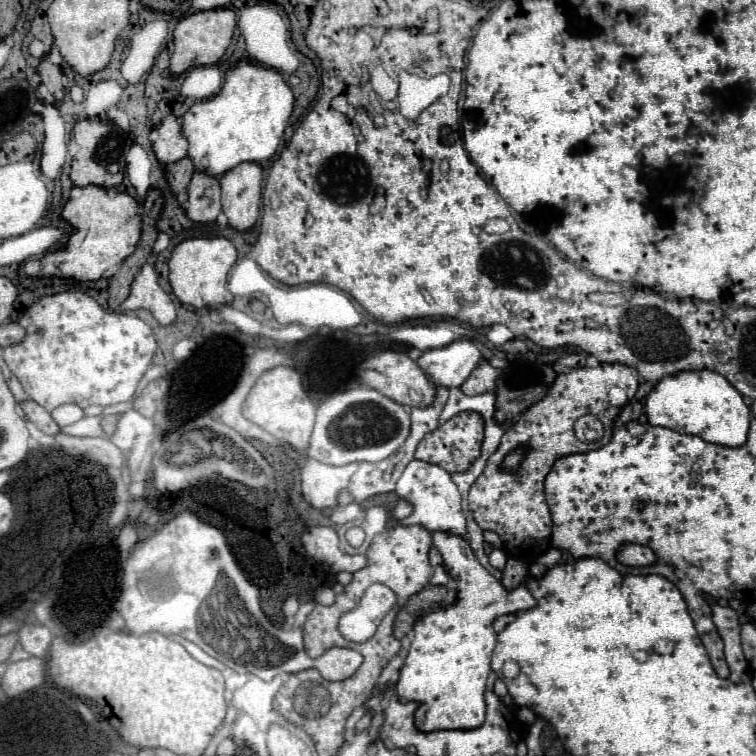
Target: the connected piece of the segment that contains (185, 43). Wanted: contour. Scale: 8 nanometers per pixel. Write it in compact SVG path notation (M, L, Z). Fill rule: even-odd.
M222 8L196 12L192 16L182 18L174 28L174 54L170 56L170 68L168 68L170 74L180 76L194 66L218 64L232 40L234 28L236 28L236 14L232 10L222 10Z

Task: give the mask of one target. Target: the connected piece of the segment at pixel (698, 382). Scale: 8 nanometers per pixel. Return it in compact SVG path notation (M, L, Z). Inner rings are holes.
M678 372L662 378L646 400L646 416L654 426L664 426L680 434L694 434L712 444L742 446L748 436L750 408L742 394L718 372Z

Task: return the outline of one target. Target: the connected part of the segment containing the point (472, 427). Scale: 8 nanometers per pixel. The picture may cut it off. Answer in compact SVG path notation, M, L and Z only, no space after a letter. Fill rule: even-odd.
M460 412L452 420L448 420L446 424L430 432L426 440L422 440L422 444L418 446L416 458L430 460L432 464L442 464L442 468L454 474L454 472L462 472L462 468L470 466L470 460L478 458L480 444L482 444L482 418L476 412Z

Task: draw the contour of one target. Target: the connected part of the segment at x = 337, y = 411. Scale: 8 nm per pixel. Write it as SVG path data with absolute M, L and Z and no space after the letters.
M358 386L334 392L318 404L316 424L306 456L330 466L342 466L350 462L380 462L390 456L390 452L398 450L408 434L410 414L402 404L382 396L378 390Z

